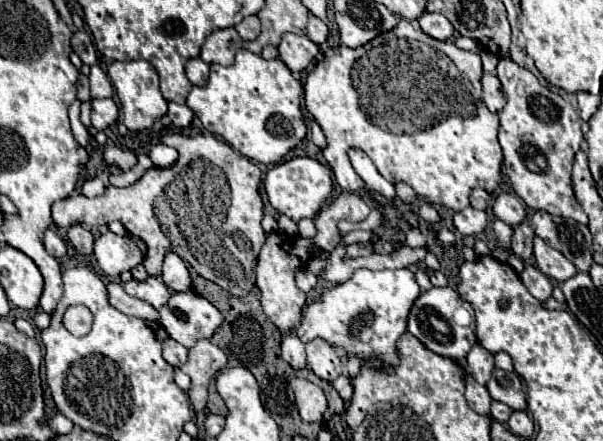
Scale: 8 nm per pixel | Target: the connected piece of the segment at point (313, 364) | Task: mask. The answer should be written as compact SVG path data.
M313 338L307 344L307 366L321 380L335 380L341 376L341 358L337 350L323 338Z

